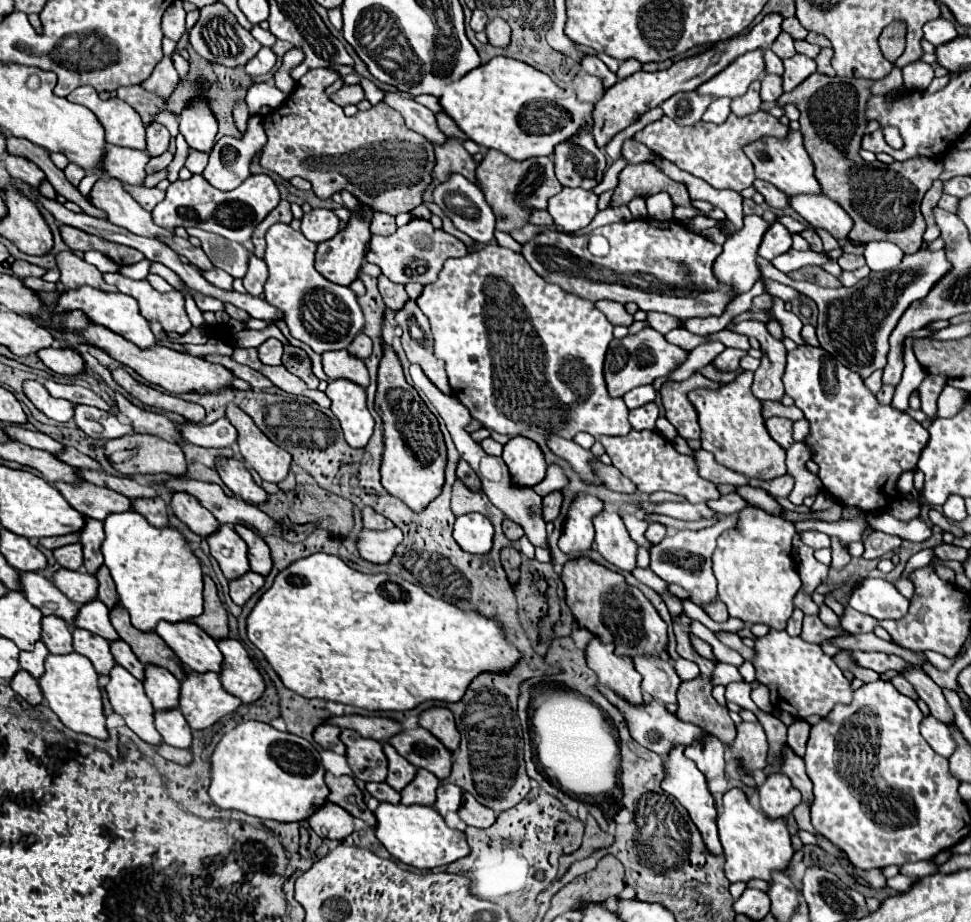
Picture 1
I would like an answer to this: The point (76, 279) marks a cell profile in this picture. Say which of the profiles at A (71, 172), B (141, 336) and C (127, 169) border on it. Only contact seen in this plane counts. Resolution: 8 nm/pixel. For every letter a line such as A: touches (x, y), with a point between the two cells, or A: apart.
A: apart
B: touches (93, 287)
C: apart

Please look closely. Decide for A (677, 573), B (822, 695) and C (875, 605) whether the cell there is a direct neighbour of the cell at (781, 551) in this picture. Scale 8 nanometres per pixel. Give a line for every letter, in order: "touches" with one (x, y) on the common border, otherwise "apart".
A: touches (714, 551)
B: touches (777, 628)
C: apart

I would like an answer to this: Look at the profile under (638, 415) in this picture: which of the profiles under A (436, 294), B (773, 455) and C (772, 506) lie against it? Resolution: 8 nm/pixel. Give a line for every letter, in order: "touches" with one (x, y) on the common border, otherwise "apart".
A: touches (628, 419)
B: apart
C: apart

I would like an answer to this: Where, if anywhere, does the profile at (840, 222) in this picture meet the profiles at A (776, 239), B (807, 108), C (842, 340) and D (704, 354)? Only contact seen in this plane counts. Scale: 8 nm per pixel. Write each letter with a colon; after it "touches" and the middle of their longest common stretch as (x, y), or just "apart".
A: apart
B: touches (844, 210)
C: apart
D: apart

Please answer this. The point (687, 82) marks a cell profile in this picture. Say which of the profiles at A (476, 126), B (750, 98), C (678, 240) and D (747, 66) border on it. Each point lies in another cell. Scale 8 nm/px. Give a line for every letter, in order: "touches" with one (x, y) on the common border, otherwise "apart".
A: touches (591, 115)
B: apart
C: apart
D: touches (727, 66)

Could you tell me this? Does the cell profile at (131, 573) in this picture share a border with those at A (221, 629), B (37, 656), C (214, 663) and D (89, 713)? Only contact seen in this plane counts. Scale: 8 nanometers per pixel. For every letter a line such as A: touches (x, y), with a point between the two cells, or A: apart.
A: touches (203, 597)
B: apart
C: touches (171, 622)
D: apart

